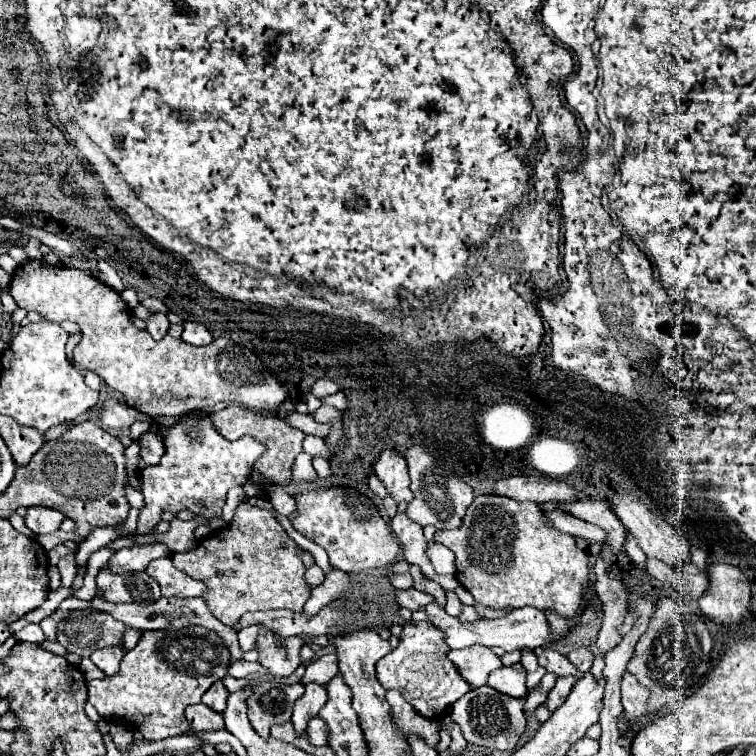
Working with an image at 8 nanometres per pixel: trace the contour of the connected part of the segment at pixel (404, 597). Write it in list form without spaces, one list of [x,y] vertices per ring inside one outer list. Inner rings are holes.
[[[397,590],[395,592],[395,598],[397,598],[397,602],[403,606],[403,608],[409,608],[409,610],[423,610],[427,604],[431,604],[431,602],[435,602],[433,600],[433,596],[429,596],[429,594],[423,594],[423,592],[419,592],[419,590]]]

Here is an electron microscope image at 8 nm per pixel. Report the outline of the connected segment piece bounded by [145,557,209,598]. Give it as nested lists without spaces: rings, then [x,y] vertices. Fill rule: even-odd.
[[[168,557],[151,561],[145,572],[159,582],[163,596],[189,598],[189,596],[205,596],[205,592],[209,592],[209,588],[201,584],[201,580],[193,580],[189,574],[177,570]]]

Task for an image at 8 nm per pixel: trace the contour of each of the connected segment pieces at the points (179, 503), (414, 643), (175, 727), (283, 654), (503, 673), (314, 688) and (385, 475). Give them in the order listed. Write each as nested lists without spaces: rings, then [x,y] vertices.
[[[203,410],[185,414],[175,424],[165,426],[165,436],[159,438],[165,444],[161,464],[145,466],[141,470],[141,492],[145,496],[145,506],[139,512],[137,534],[145,534],[153,528],[165,510],[181,512],[189,508],[201,516],[219,516],[229,488],[247,482],[249,470],[265,450],[253,438],[239,438],[233,442],[225,440],[217,428],[209,424],[209,414]]]
[[[429,622],[403,624],[399,646],[377,662],[377,680],[387,690],[399,690],[425,718],[441,718],[447,706],[471,690],[469,682],[461,680],[461,674],[453,668],[453,662],[443,654],[441,630],[433,628]]]
[[[205,626],[145,630],[143,636],[139,638],[137,646],[123,656],[121,670],[117,674],[87,682],[87,690],[89,690],[87,702],[97,708],[99,716],[105,722],[123,720],[129,726],[133,726],[137,732],[141,732],[143,738],[163,740],[163,738],[191,730],[191,726],[183,714],[185,708],[189,704],[199,704],[201,696],[207,692],[207,688],[227,676],[229,664],[231,664],[231,654],[229,654],[229,648],[225,646],[223,638],[217,632],[207,630]]]
[[[263,632],[257,640],[259,646],[259,662],[269,670],[269,674],[277,678],[288,677],[301,664],[299,648],[303,646],[301,638],[289,638],[283,648],[279,648],[269,632]]]
[[[513,664],[509,668],[499,668],[489,676],[489,686],[495,688],[501,694],[513,696],[513,698],[521,698],[527,694],[527,686],[525,686],[525,668],[521,664]]]
[[[305,684],[305,694],[293,702],[291,722],[297,730],[297,734],[301,734],[307,728],[309,718],[319,714],[325,700],[327,700],[327,690],[321,684]]]
[[[383,450],[377,464],[373,466],[375,474],[383,480],[385,488],[397,502],[411,502],[413,492],[409,488],[409,474],[407,474],[407,462],[401,454],[395,450]]]

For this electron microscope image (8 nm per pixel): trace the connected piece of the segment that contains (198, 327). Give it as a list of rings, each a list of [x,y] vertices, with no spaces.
[[[187,320],[187,322],[183,324],[183,334],[181,334],[181,338],[183,338],[187,344],[193,344],[193,346],[207,346],[207,344],[213,342],[211,332],[209,332],[203,324],[191,322],[191,320]]]

